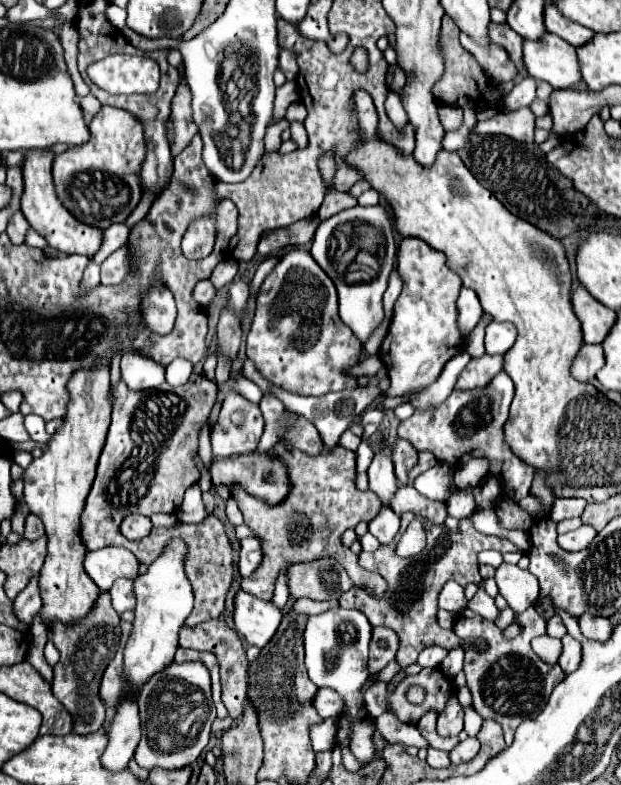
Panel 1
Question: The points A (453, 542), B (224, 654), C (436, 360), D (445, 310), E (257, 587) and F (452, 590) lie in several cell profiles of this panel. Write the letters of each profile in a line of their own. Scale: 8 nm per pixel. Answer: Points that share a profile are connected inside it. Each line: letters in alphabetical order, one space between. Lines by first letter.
A
B
C D
E
F

